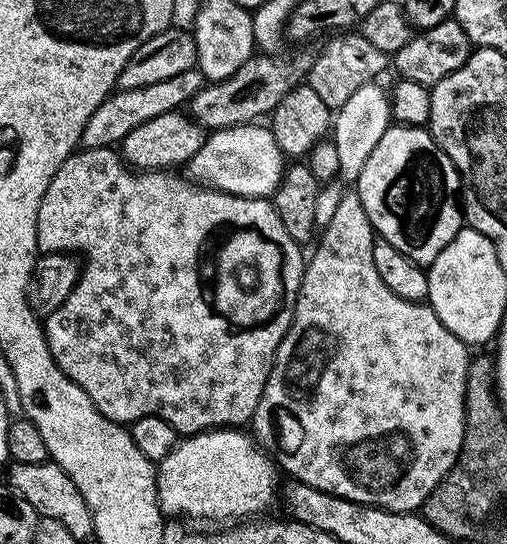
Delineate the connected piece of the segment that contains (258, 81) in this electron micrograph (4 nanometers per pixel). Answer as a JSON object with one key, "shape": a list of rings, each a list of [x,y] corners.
{"shape":[[[259,52],[250,57],[248,63],[244,63],[244,67],[236,71],[236,75],[230,75],[223,81],[203,84],[201,91],[190,101],[189,116],[207,131],[249,125],[259,119],[269,118],[280,99],[284,99],[288,91],[292,91],[309,78],[315,59],[313,52],[294,53],[291,57],[282,56]]]}

